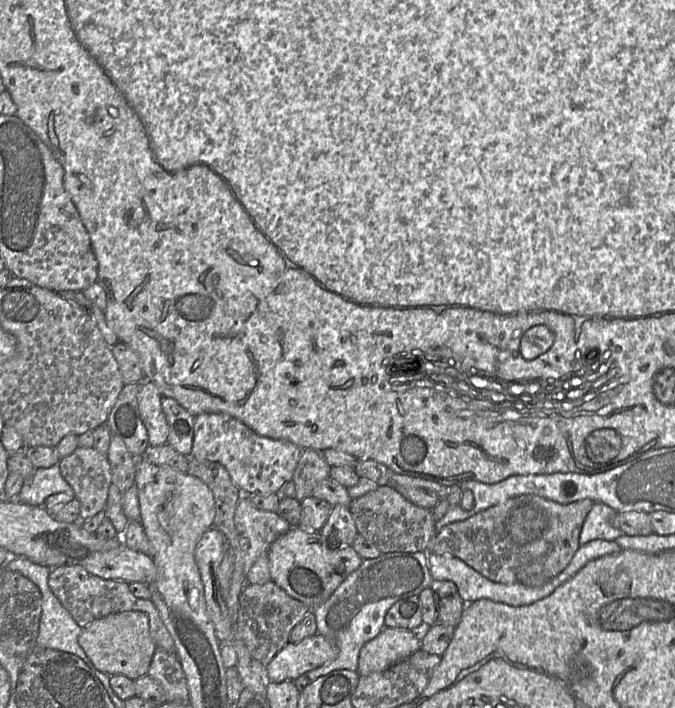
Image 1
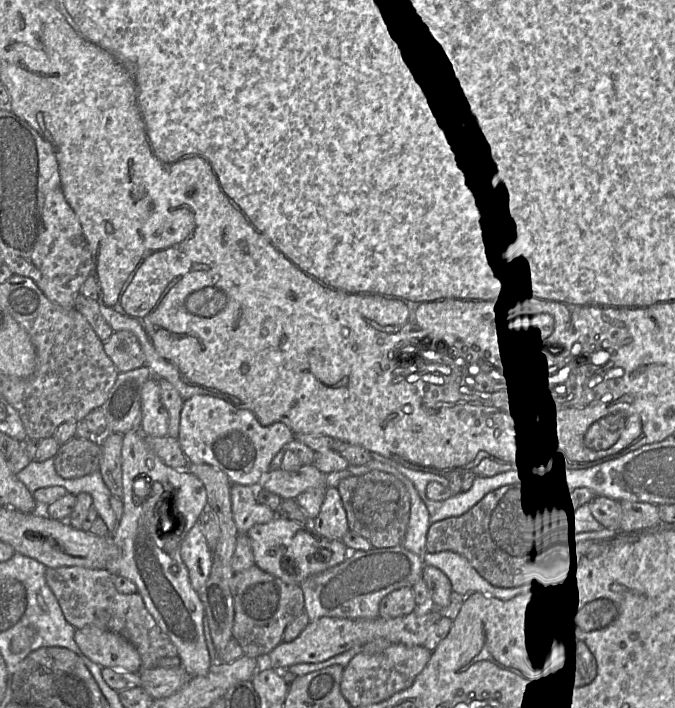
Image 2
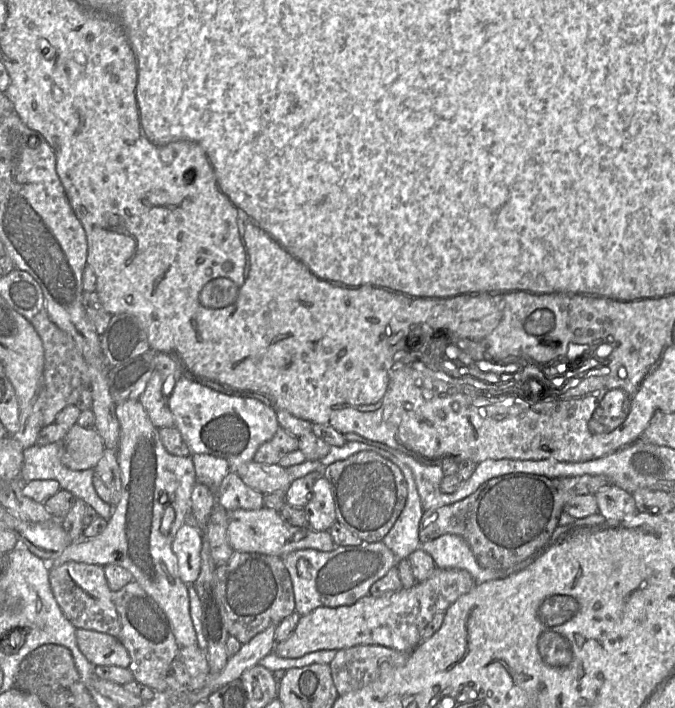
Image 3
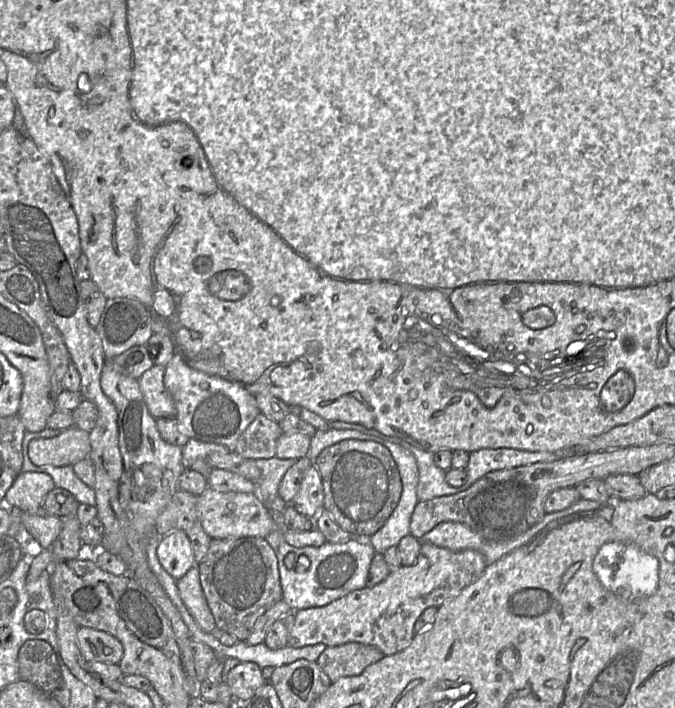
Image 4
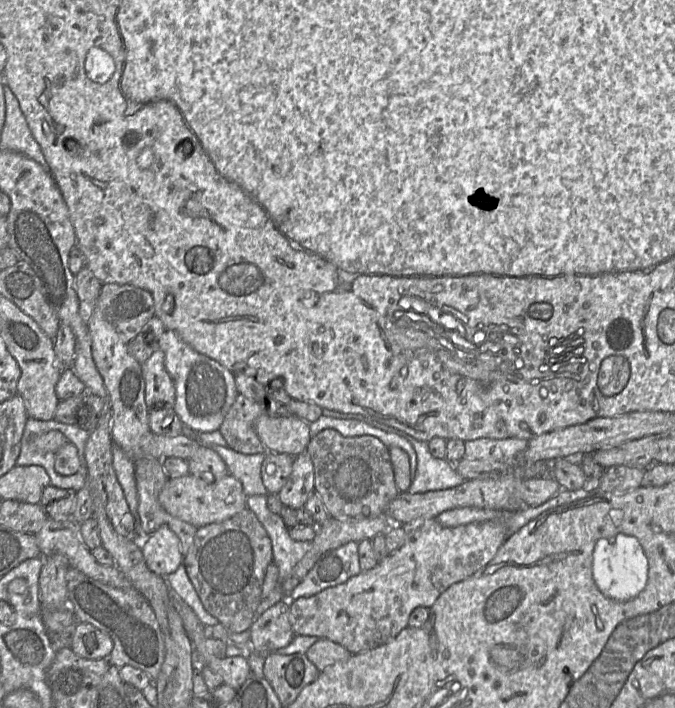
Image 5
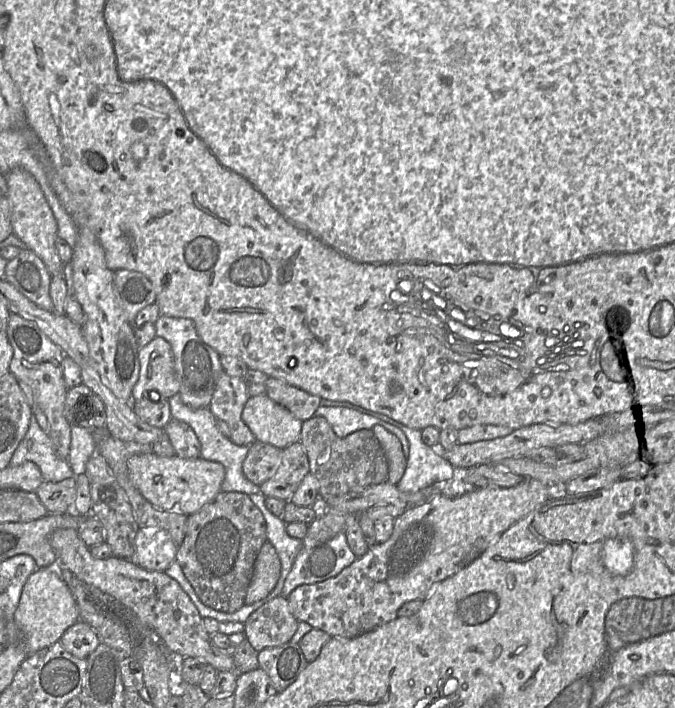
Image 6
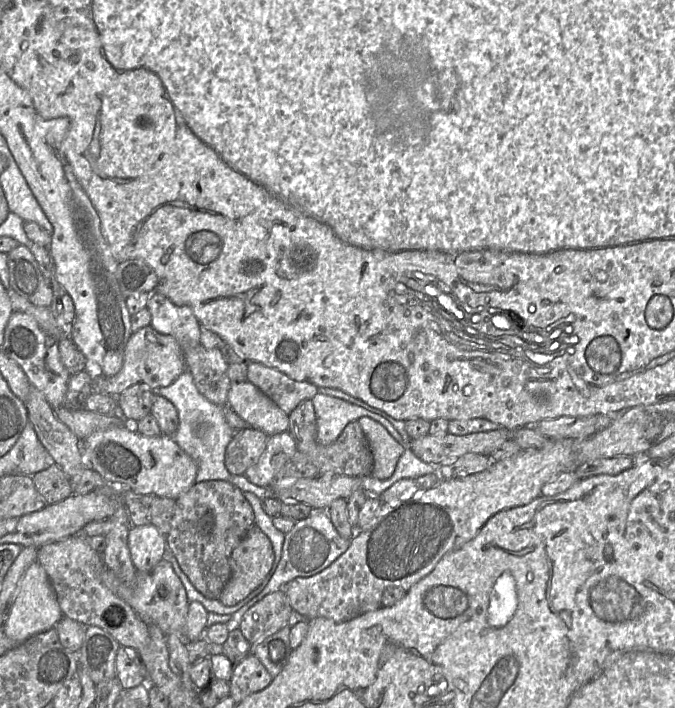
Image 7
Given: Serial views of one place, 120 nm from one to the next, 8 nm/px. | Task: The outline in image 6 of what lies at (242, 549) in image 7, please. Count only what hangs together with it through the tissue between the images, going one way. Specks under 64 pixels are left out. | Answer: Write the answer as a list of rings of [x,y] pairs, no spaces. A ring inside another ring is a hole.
[[[267,540],[256,557],[253,577],[245,596],[245,604],[252,604],[268,596],[275,588],[280,574],[280,559],[274,546]]]

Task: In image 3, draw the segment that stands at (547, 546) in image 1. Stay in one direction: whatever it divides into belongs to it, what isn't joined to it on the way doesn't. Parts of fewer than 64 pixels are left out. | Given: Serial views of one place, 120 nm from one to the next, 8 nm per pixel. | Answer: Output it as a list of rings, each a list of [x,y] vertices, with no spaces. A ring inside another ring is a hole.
[[[515,472],[497,476],[458,502],[424,510],[419,524],[419,539],[421,543],[424,543],[444,534],[458,535],[468,543],[481,567],[491,570],[505,570],[532,555],[539,555],[558,538],[559,535],[555,537],[555,530],[568,501],[579,495],[595,494],[607,484],[607,478],[601,475],[549,478],[544,475]]]

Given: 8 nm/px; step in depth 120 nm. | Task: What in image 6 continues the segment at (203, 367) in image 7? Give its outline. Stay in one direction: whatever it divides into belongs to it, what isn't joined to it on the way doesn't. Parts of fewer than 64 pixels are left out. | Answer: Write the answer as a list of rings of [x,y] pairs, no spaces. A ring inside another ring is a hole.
[[[224,373],[217,381],[209,406],[217,420],[227,423],[231,441],[239,446],[249,447],[257,441],[242,419],[242,412],[249,398],[246,379]]]

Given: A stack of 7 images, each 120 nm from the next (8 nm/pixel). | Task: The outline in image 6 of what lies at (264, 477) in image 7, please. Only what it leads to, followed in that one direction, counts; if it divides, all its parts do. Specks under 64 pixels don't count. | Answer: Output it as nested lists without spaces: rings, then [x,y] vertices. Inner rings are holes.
[[[299,442],[282,449],[281,464],[275,475],[260,485],[265,497],[291,501],[304,477],[310,473],[307,454]]]

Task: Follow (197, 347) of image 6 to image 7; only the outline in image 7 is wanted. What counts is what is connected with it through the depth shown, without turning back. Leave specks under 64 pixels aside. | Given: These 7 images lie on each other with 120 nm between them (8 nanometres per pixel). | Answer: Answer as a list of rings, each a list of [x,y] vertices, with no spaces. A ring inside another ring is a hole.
[[[154,290],[149,295],[147,308],[151,313],[151,326],[161,334],[174,337],[180,345],[184,357],[185,351],[201,344],[200,323],[190,307],[175,305],[166,296]]]

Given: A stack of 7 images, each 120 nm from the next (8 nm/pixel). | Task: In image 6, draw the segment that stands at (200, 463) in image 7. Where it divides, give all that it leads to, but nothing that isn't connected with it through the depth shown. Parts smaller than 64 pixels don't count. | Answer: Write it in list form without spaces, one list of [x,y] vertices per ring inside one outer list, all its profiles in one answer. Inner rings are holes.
[[[179,393],[169,398],[168,402],[172,418],[186,423],[194,431],[201,444],[201,457],[224,466],[225,478],[222,483],[222,491],[241,492],[247,495],[261,493],[260,486],[248,480],[243,473],[242,465],[249,450],[248,446],[239,446],[233,443],[229,437],[224,436],[219,431],[217,419],[209,408],[191,408],[183,403]]]

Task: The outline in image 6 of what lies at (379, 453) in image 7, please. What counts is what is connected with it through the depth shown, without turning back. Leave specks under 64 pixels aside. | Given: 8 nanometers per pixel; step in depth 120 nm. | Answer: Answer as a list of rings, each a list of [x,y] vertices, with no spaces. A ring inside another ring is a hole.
[[[375,425],[372,431],[381,444],[388,461],[389,472],[387,482],[396,485],[403,477],[407,463],[401,442],[382,425]]]

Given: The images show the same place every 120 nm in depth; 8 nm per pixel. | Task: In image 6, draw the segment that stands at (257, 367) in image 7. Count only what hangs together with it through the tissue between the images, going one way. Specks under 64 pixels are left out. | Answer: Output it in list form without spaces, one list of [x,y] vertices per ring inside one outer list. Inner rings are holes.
[[[268,377],[264,385],[270,399],[302,421],[312,418],[321,406],[320,397],[309,394],[280,379]]]

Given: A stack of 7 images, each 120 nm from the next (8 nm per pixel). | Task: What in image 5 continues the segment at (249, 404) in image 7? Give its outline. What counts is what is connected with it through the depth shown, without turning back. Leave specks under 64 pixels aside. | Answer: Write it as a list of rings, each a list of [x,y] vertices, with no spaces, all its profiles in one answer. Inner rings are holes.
[[[262,413],[254,429],[267,451],[293,457],[304,453],[311,439],[309,423],[295,415],[274,417]]]

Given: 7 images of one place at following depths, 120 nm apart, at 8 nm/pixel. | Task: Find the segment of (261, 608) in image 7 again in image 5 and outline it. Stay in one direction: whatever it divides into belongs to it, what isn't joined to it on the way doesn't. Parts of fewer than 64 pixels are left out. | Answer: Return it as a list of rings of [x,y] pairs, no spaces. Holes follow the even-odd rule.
[[[287,599],[280,600],[261,615],[250,627],[250,644],[258,653],[272,653],[286,647],[295,637],[290,623]]]

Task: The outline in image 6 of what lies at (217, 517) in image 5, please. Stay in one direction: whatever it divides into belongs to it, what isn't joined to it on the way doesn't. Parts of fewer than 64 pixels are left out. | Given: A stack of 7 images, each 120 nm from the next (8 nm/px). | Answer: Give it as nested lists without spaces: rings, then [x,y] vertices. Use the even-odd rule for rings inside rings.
[[[154,453],[134,455],[127,461],[133,485],[152,505],[164,511],[189,516],[212,502],[222,491],[225,468],[222,464],[202,457],[186,459],[177,455],[161,457]]]

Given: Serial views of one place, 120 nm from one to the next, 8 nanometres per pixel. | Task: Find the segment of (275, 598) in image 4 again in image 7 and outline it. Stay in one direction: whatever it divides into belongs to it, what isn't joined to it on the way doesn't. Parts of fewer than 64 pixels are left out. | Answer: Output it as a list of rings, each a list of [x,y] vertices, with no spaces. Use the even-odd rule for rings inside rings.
[[[210,480],[196,482],[176,500],[171,529],[166,536],[168,549],[176,558],[181,570],[191,584],[206,598],[218,600],[231,577],[231,554],[255,525],[255,515],[243,492],[228,481]]]

